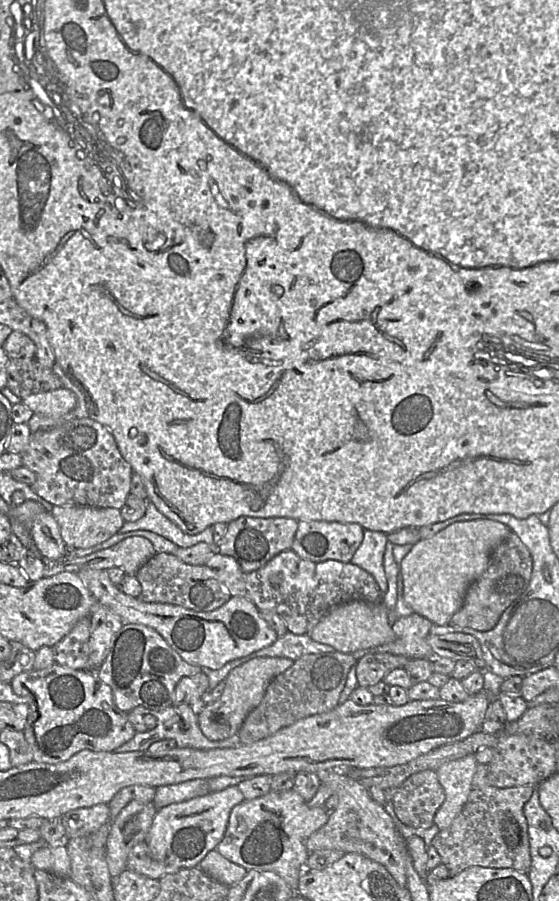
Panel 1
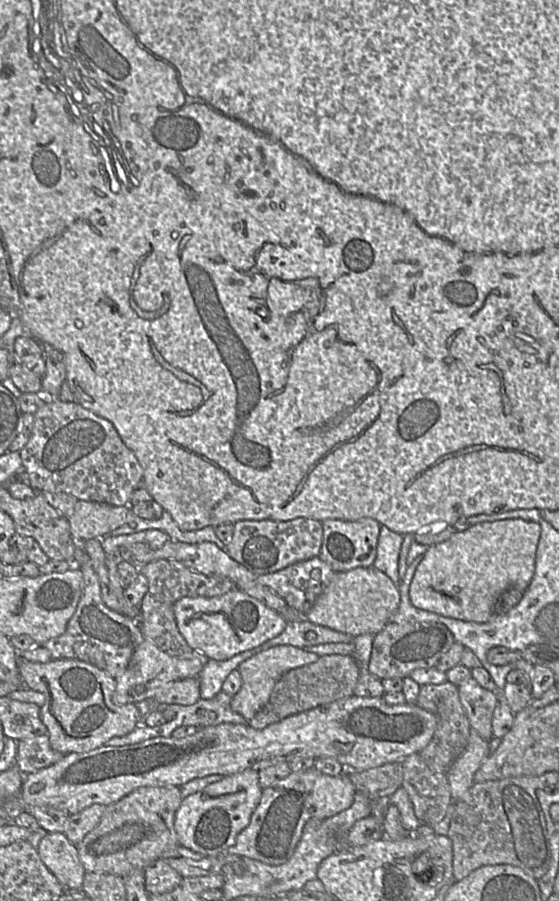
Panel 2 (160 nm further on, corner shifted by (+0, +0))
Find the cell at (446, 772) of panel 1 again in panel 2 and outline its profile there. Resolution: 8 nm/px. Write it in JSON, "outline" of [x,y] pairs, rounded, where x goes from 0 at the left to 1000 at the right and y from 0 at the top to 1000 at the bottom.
{"outline":[[[843,808],[834,830],[798,858],[810,891],[816,891],[850,869],[848,860],[875,837],[873,822],[862,820]]]}

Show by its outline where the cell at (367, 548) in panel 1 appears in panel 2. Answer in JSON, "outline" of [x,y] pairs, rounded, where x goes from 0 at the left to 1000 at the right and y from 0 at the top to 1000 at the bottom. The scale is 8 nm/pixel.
{"outline":[[[682,584],[674,615],[665,629],[691,637],[707,649],[714,647],[714,616],[719,602],[721,594]]]}

